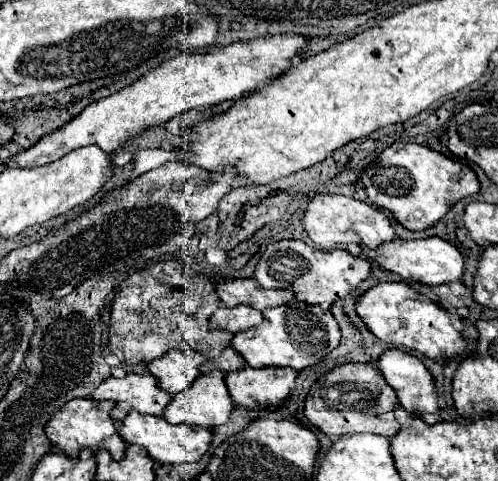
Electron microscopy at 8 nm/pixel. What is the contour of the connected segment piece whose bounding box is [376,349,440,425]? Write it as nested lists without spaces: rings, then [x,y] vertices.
[[[388,349],[378,357],[376,365],[378,365],[378,371],[384,375],[386,383],[392,385],[400,407],[404,407],[408,413],[418,415],[428,425],[434,425],[434,423],[440,421],[436,385],[434,385],[434,379],[430,375],[430,371],[424,367],[424,363],[420,359],[416,359],[414,355],[402,351],[402,349]]]

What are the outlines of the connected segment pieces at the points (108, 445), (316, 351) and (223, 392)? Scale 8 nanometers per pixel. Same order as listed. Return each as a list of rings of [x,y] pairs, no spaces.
[[[72,399],[66,405],[62,405],[62,409],[58,409],[58,413],[52,415],[52,419],[46,423],[44,431],[48,435],[48,439],[52,441],[52,445],[60,447],[68,457],[76,457],[76,453],[82,447],[88,447],[92,451],[96,449],[106,449],[114,459],[120,461],[120,457],[124,457],[124,441],[120,439],[114,421],[110,419],[110,405],[100,403],[100,401],[92,401],[92,399]]]
[[[288,301],[280,307],[264,309],[264,321],[232,337],[230,347],[236,349],[250,367],[292,367],[302,371],[308,365],[322,361],[332,349],[338,347],[340,327],[332,313],[322,305],[308,305],[304,301]]]
[[[212,369],[204,375],[200,375],[188,389],[174,395],[170,403],[164,409],[164,419],[168,423],[186,423],[186,425],[200,425],[206,429],[212,429],[216,425],[222,425],[230,419],[230,413],[234,409],[234,403],[230,399],[228,387],[224,385],[224,373],[220,369]]]

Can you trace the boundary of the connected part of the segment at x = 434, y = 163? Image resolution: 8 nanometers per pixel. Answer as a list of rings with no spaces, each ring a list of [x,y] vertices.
[[[398,141],[386,147],[360,175],[368,199],[394,215],[394,219],[410,229],[424,231],[432,227],[446,211],[460,199],[478,193],[480,183],[474,171],[456,159],[450,159],[438,151],[418,143]]]

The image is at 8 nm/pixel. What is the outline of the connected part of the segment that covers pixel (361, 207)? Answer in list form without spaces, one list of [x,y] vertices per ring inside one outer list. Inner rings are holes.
[[[332,193],[314,195],[304,209],[302,225],[312,243],[320,249],[336,249],[348,243],[358,243],[374,249],[380,243],[396,239],[394,227],[380,209],[346,195],[332,195]]]

